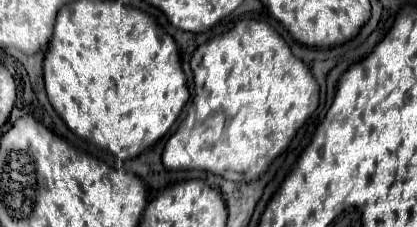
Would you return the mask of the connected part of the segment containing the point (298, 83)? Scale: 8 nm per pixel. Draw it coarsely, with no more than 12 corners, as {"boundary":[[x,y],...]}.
{"boundary":[[264,21],[190,61],[168,171],[260,179],[318,107]]}

